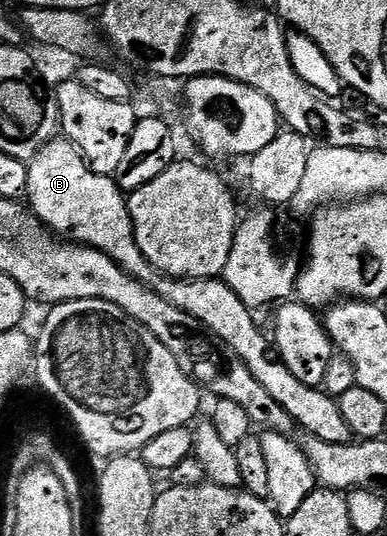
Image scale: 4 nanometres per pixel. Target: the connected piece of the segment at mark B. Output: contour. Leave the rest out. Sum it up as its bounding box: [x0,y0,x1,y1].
[27,138,354,444]

